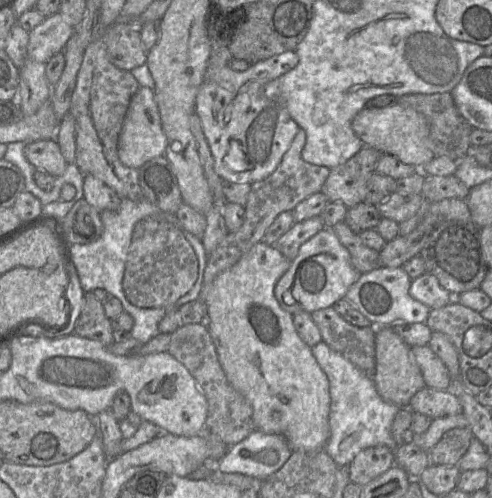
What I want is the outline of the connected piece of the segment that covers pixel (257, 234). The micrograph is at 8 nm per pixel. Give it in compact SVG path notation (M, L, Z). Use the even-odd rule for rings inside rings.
M299 128L289 149L284 154L275 171L267 178L251 184L251 190L244 206L245 216L242 226L236 232L228 233L218 247L207 257L203 287L199 298L203 302L207 297L214 279L220 273L235 265L254 245L264 241L267 229L279 214L293 210L301 201L310 195L322 191L331 169L308 163L302 158L301 152L305 146L305 142L306 133L302 128Z

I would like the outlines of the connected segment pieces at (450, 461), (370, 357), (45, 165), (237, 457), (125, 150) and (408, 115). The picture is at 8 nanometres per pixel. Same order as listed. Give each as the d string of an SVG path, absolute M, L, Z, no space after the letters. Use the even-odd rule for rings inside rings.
M468 426L453 428L428 451L430 462L436 465L457 466L467 451L473 434Z
M334 307L316 310L311 316L320 330L322 341L373 378L376 327L352 325Z
M55 138L26 143L24 155L36 170L47 171L54 176L62 175L68 166Z
M254 430L244 440L229 447L225 455L215 463L215 468L223 473L240 473L263 482L285 464L292 452L292 448L282 435Z
M140 87L132 96L124 117L118 141L118 156L127 167L138 169L147 161L163 156L167 147L167 138L162 129L160 114L149 87Z
M395 104L385 108L364 107L354 116L352 129L365 147L395 156L415 167L421 168L435 157L429 148L429 126L426 118L409 106Z

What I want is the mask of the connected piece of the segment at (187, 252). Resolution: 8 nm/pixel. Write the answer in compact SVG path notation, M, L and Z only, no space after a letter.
M146 217L134 226L131 243L128 249L127 261L122 280L122 287L126 298L138 308L165 308L166 315L158 324L159 333L173 333L183 324L176 302L188 293L197 281L199 262L196 253L185 237L182 230L162 219Z

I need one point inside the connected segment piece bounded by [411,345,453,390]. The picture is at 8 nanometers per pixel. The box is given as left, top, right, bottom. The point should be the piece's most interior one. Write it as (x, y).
(435, 374)

